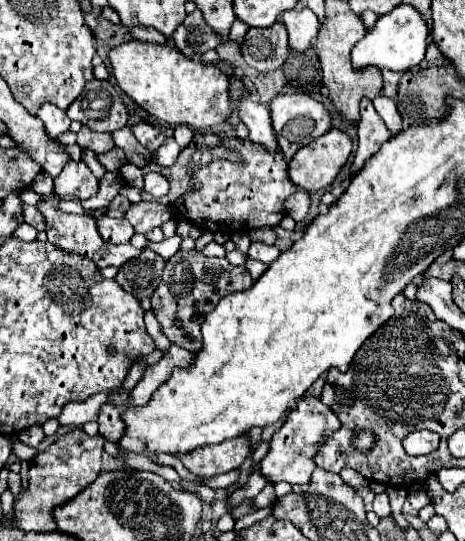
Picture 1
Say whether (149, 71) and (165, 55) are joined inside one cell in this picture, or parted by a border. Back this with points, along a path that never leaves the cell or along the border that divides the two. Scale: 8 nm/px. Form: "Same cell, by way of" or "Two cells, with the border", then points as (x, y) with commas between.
Same cell, by way of (160, 66)

